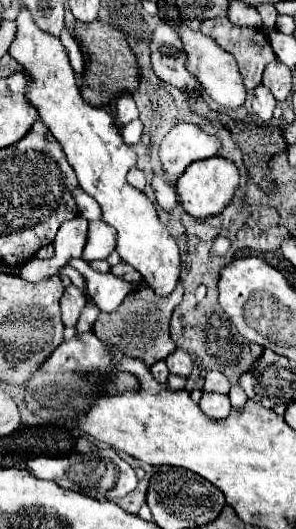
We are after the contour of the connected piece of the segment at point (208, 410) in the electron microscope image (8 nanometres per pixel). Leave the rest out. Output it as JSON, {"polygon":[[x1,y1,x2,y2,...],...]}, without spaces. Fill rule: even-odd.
{"polygon":[[203,393,199,407,203,409,203,413,209,419,225,419,231,411,231,403,227,395,219,395,219,393]]}

